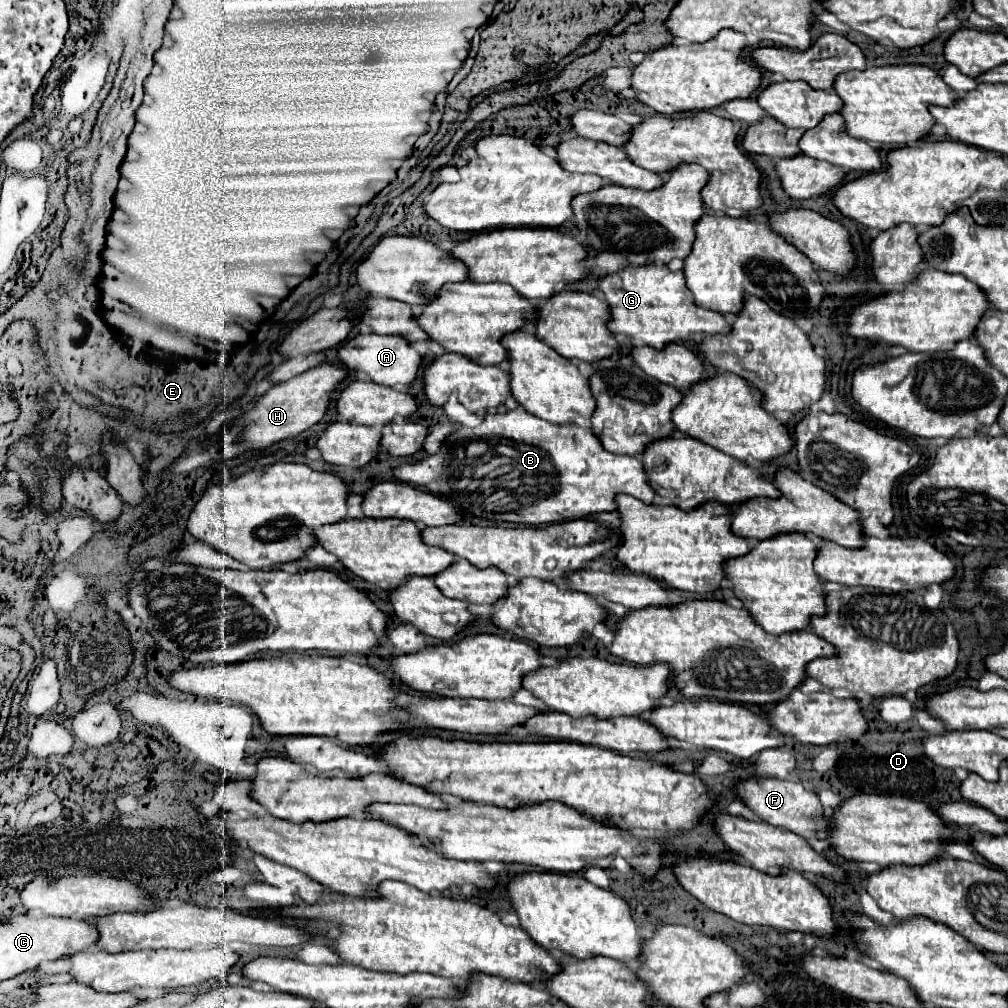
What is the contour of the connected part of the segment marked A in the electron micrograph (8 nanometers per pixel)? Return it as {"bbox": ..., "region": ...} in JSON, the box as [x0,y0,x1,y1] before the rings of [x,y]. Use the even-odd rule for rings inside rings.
{"bbox":[338,334,422,386],"region":[[[358,334],[338,346],[338,360],[344,368],[352,372],[364,372],[372,382],[382,386],[408,386],[422,364],[422,356],[408,346],[408,342],[400,336],[380,336],[380,334]]]}

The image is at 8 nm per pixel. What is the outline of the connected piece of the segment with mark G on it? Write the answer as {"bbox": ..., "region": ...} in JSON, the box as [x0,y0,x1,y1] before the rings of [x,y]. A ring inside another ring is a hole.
{"bbox":[598,264,730,348],"region":[[[664,264],[620,268],[614,274],[598,278],[598,288],[610,306],[610,320],[606,322],[608,330],[626,334],[636,344],[662,348],[668,342],[690,340],[694,334],[718,334],[730,330],[730,324],[722,314],[696,306],[692,292],[686,288],[684,274],[672,272]]]}

